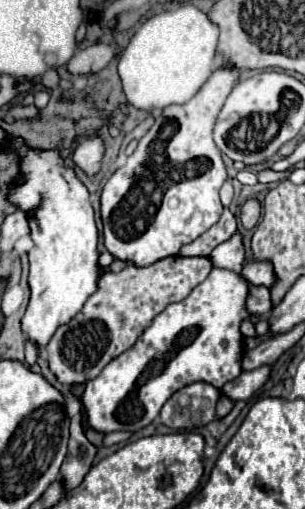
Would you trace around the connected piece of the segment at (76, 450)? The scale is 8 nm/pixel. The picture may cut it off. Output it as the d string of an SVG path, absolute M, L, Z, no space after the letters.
M61 388L61 392L65 394L65 400L67 400L67 416L71 422L71 426L69 426L71 438L69 438L67 458L63 460L59 478L63 480L63 490L69 492L69 490L77 488L81 484L81 480L85 478L85 474L89 472L93 458L97 454L97 448L83 434L81 402L69 392L69 388Z

